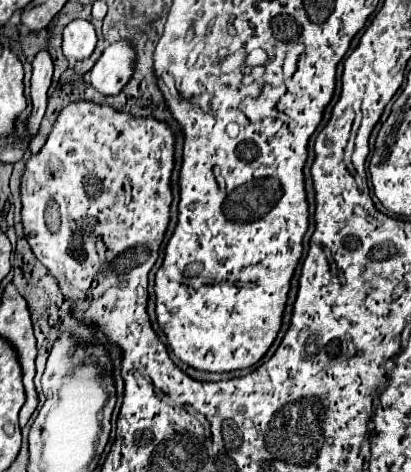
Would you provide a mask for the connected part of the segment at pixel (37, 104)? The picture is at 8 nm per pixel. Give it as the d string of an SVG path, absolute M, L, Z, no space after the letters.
M39 51L33 59L33 77L31 77L31 103L33 113L29 117L29 135L33 137L39 129L39 123L43 119L45 107L47 107L47 89L51 87L53 77L53 59L49 51Z

